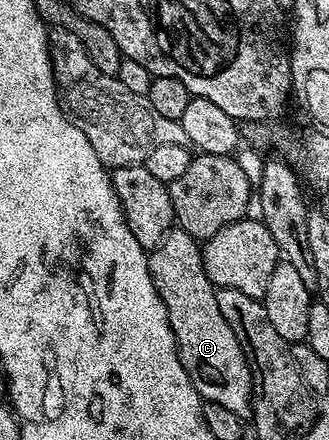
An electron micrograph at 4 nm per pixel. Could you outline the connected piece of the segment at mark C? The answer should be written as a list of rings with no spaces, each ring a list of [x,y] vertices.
[[[173,231],[148,254],[153,282],[169,316],[169,326],[177,340],[177,352],[197,393],[205,401],[219,403],[242,419],[253,416],[255,382],[235,331],[227,327],[219,311],[217,289],[207,275],[201,258],[202,246],[187,233]]]

